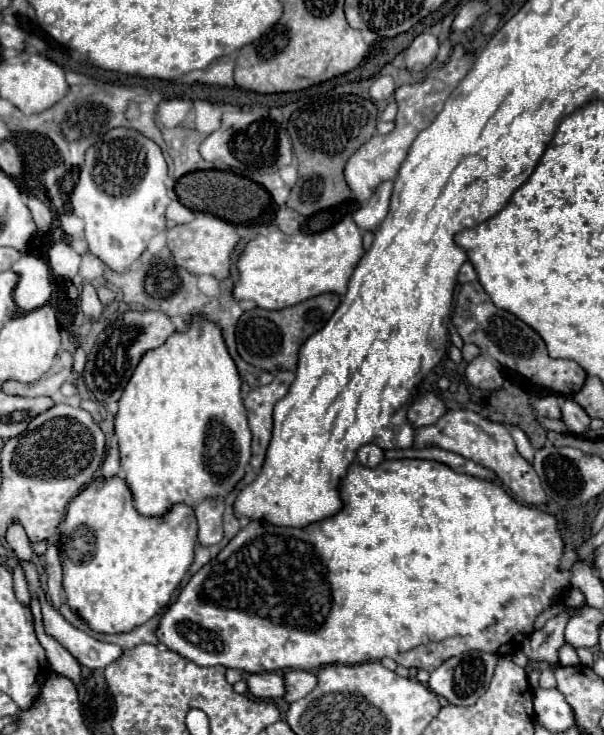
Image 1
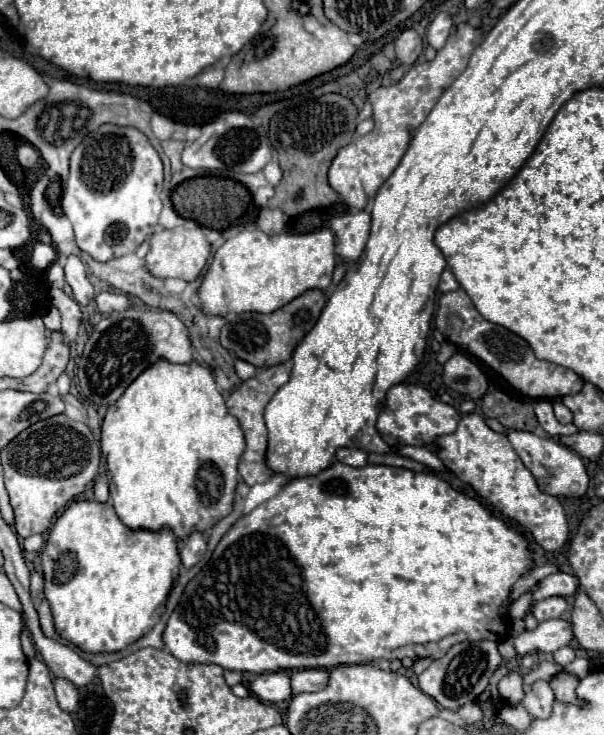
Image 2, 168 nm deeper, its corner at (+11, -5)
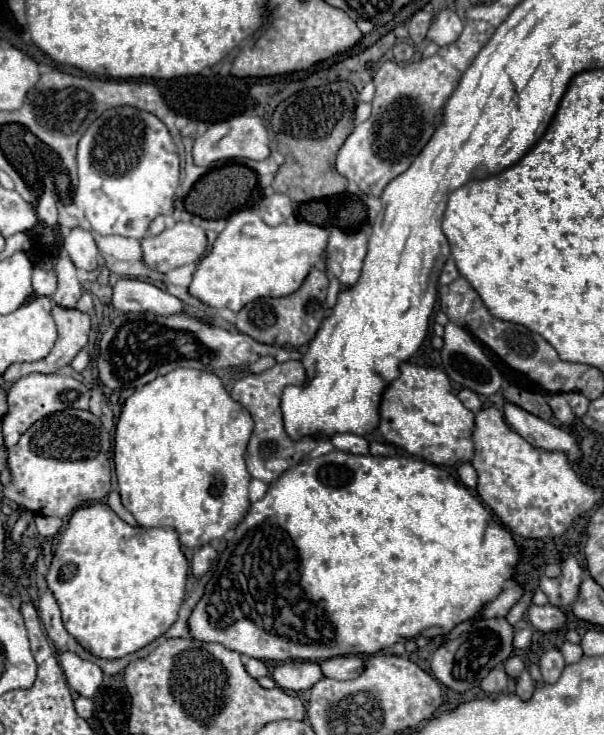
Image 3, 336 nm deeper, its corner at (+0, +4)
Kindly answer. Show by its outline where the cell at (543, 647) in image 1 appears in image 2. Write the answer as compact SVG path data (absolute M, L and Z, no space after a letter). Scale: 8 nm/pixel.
M554 596L554 598L548 598L548 600L540 600L532 606L532 614L536 616L538 622L542 620L552 620L552 618L560 618L562 612L566 610L568 602L562 598L562 596Z

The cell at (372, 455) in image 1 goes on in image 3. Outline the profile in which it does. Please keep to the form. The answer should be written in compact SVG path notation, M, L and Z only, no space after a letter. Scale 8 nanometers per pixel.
M341 433L341 435L333 435L331 443L335 445L335 449L339 451L347 451L347 453L357 453L357 455L369 455L369 443L365 437L353 435L353 433Z

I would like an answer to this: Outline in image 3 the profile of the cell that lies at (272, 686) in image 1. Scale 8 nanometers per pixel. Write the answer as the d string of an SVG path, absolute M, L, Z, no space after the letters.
M289 661L275 667L271 677L275 679L277 687L285 691L307 691L323 677L323 673L313 661Z

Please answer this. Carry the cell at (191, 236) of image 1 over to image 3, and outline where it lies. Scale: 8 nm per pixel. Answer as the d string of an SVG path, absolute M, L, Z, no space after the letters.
M179 221L171 229L141 241L143 261L161 273L197 263L207 251L207 233L191 221Z

